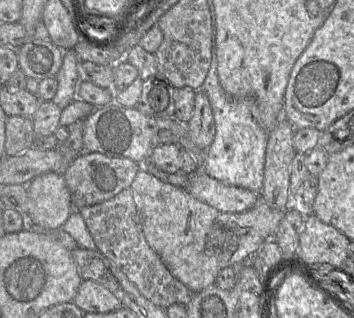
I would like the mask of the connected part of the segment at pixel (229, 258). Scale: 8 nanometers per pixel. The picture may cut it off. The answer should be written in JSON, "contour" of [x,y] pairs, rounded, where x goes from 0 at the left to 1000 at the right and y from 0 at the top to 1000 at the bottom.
{"contour":[[[410,531],[390,538],[364,591],[418,767],[449,802],[483,862],[545,921],[605,896],[627,846],[658,830],[689,827],[726,799],[737,770],[751,755],[768,752],[808,667],[760,648],[737,626],[718,651],[689,667],[627,667],[559,629],[528,594],[460,572]]]}

